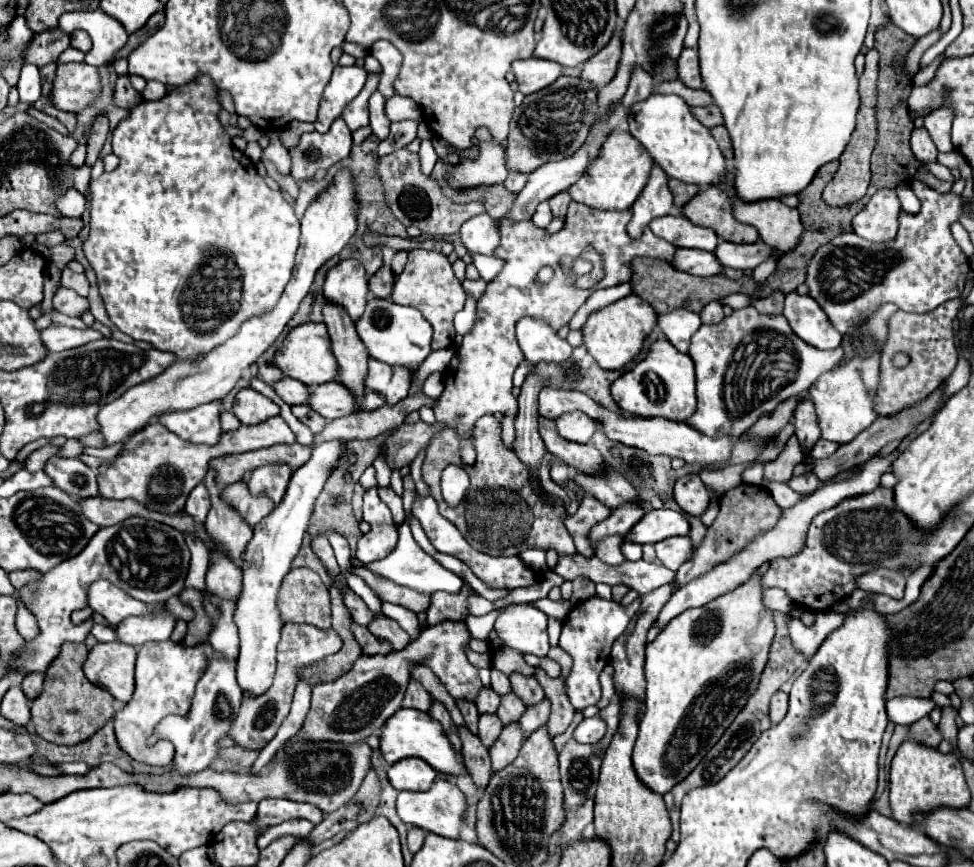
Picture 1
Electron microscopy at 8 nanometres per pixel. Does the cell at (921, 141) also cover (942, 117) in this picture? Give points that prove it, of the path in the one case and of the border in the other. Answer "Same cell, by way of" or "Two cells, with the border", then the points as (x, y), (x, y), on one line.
Two cells, with the border (924, 127), (928, 130), (939, 152)

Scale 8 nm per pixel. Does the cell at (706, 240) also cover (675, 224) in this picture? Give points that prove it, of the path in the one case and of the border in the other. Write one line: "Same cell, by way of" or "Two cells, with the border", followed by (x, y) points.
Same cell, by way of (705, 241)

